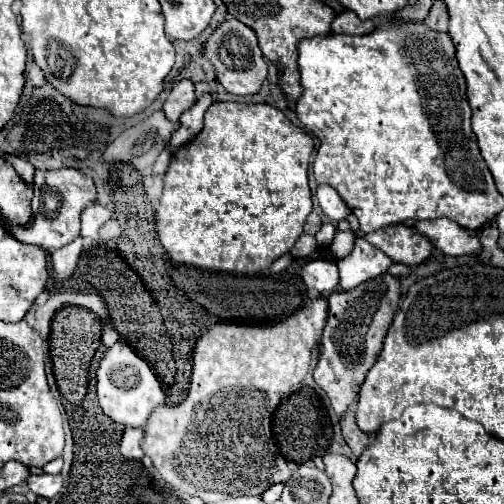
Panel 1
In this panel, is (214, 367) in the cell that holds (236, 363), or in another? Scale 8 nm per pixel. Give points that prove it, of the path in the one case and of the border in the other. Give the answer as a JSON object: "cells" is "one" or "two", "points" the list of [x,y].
{"cells":"one","points":[[225,365]]}

